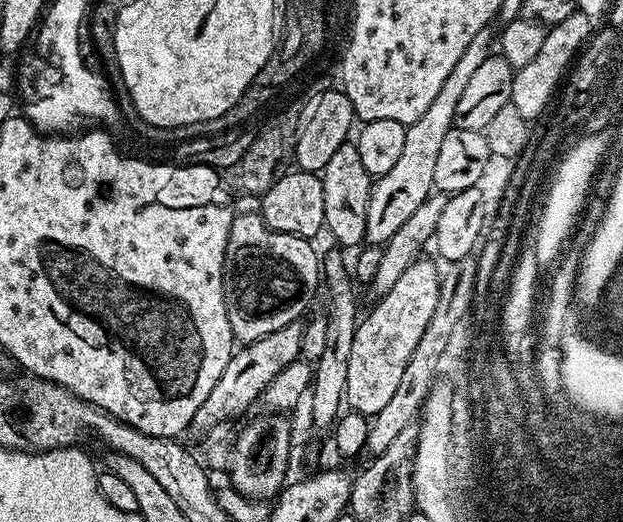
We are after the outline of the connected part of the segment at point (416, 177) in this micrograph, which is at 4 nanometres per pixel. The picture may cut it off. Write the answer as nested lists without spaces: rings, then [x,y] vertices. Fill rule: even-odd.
[[[487,28],[476,32],[476,37],[468,43],[468,48],[464,48],[460,60],[456,60],[456,68],[452,68],[451,74],[444,79],[444,85],[440,88],[440,93],[432,99],[432,104],[420,115],[420,120],[406,127],[404,149],[400,151],[396,164],[392,164],[388,172],[377,175],[371,181],[365,236],[369,245],[382,246],[386,243],[392,232],[402,227],[412,217],[412,212],[416,212],[416,208],[420,208],[420,204],[424,204],[424,200],[430,197],[434,190],[432,175],[436,169],[436,159],[444,136],[448,136],[448,132],[454,126],[456,104],[475,75],[476,68],[492,55],[492,47],[496,42],[495,31],[492,31],[493,29]]]

